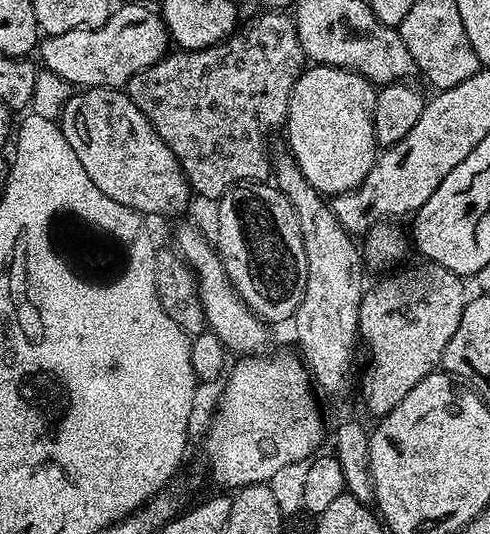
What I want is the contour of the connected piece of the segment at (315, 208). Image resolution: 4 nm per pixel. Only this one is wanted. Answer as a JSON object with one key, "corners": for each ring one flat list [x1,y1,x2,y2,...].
{"corners":[[287,151,277,156,275,153,274,184,296,211,298,226,302,230,302,246,306,250,306,290,302,294,302,302,298,302,294,317,295,347,315,387,328,396,340,396,348,386,352,350,358,346,360,303,366,291,362,252,332,213,331,203,318,189,310,186,306,174,302,174,296,159]]}

